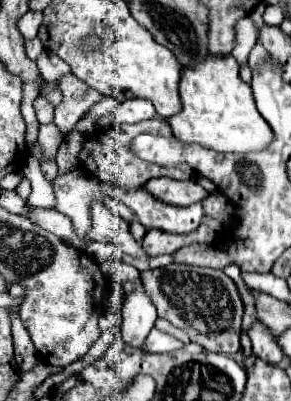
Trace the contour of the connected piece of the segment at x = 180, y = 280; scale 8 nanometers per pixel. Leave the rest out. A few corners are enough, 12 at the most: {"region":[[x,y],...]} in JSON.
{"region":[[142,271],[158,317],[212,353],[240,351],[244,305],[224,271]]}

